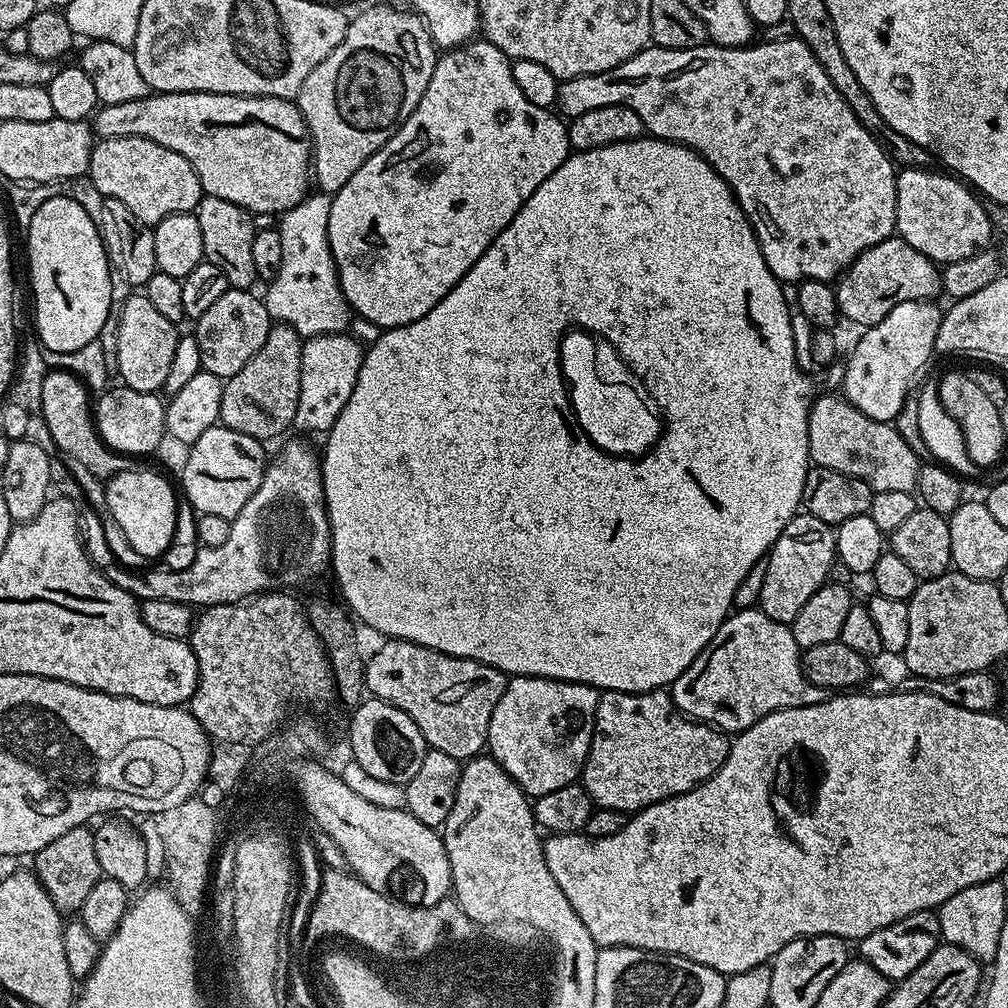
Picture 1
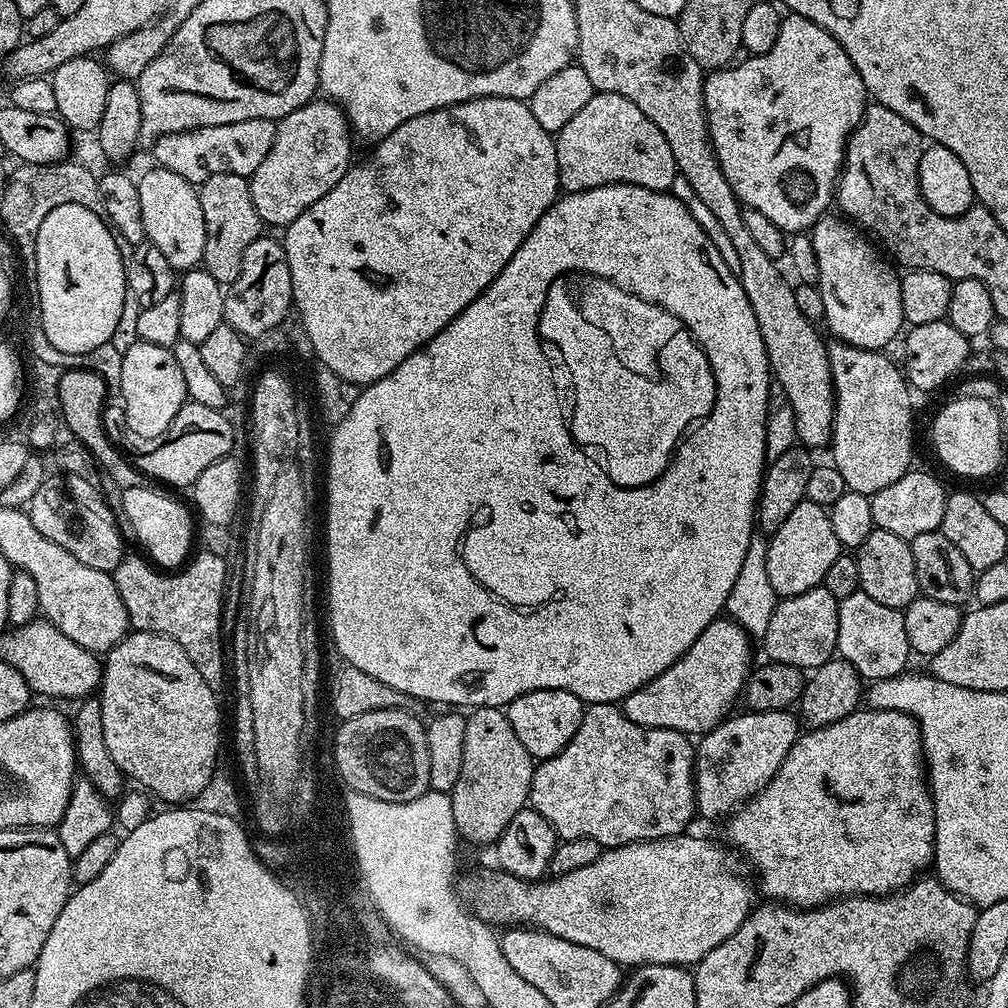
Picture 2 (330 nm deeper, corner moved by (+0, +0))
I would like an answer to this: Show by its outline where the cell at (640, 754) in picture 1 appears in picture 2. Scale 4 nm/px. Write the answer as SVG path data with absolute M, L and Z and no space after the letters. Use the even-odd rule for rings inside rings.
M616 704L587 705L578 734L561 752L533 767L528 804L550 822L560 840L594 838L601 849L681 835L697 815L693 741L682 732L638 726Z

